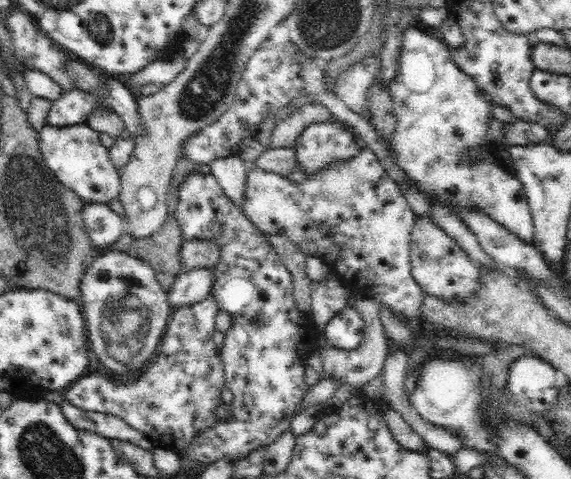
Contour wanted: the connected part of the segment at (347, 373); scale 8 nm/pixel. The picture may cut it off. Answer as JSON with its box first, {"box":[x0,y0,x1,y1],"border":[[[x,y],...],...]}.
{"box":[319,296,390,390],"border":[[[357,296],[354,309],[364,320],[365,331],[363,339],[357,347],[352,348],[346,353],[341,347],[335,346],[319,349],[319,352],[321,352],[322,373],[327,378],[340,379],[343,383],[361,390],[365,384],[381,373],[384,361],[390,353],[389,345],[387,345],[388,336],[385,330],[383,330],[383,325],[379,319],[379,308],[380,303],[377,299]]]}

